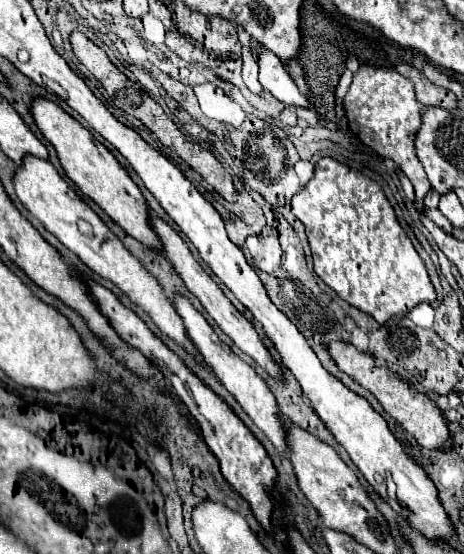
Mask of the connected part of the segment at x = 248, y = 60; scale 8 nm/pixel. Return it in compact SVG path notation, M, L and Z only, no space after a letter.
M235 23L235 27L237 27L239 43L241 43L241 53L243 53L243 81L253 93L261 93L263 87L261 87L259 79L257 79L257 59L255 59L255 55L251 51L251 43L249 43L251 37L241 25Z

